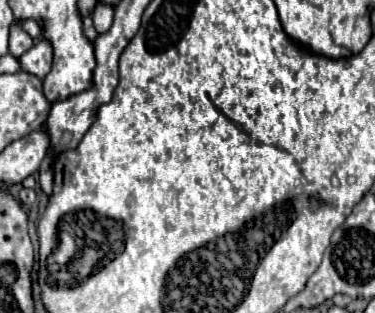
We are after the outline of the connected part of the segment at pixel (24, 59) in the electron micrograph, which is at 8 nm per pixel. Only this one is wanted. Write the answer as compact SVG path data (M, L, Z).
M39 40L31 50L27 50L27 52L19 58L21 70L43 80L43 78L49 74L49 70L51 70L51 58L53 58L51 44L45 42L45 40Z

